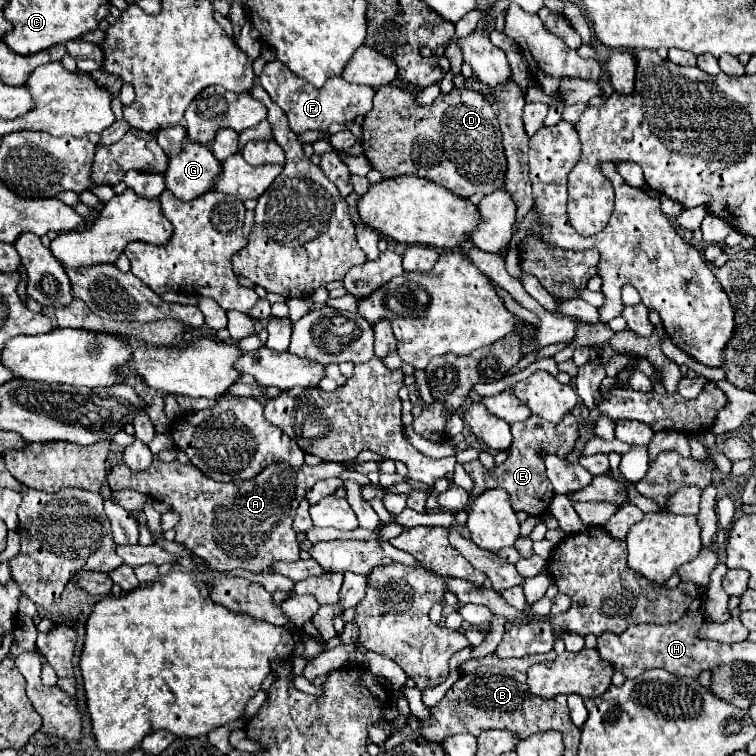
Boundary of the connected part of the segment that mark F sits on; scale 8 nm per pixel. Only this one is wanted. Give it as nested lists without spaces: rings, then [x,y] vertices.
[[[280,60],[266,62],[258,80],[260,80],[262,88],[270,94],[270,98],[284,110],[290,130],[296,134],[300,134],[304,130],[322,130],[324,132],[324,130],[328,130],[328,126],[332,122],[342,124],[346,120],[354,120],[356,116],[364,116],[372,108],[374,90],[370,86],[356,86],[356,84],[344,82],[340,76],[334,76],[334,78],[328,78],[322,88],[316,88],[316,86],[308,84],[306,80],[300,80],[288,68],[284,68],[284,64],[280,64]]]

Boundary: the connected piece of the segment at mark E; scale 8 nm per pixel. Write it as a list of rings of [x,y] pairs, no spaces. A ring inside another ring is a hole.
[[[566,414],[560,422],[548,422],[540,416],[530,416],[528,420],[524,422],[514,422],[510,424],[512,432],[514,432],[514,444],[512,444],[512,450],[508,454],[508,460],[500,466],[492,466],[492,468],[486,468],[482,466],[478,460],[474,462],[466,462],[464,464],[464,470],[468,472],[468,476],[472,478],[474,482],[474,488],[468,492],[470,494],[470,500],[466,504],[466,512],[470,512],[474,500],[490,490],[490,488],[504,488],[508,494],[510,494],[510,504],[512,508],[518,512],[526,512],[530,516],[540,516],[542,512],[546,512],[546,508],[550,506],[550,500],[554,496],[554,490],[550,481],[544,476],[544,458],[542,454],[556,454],[556,456],[568,456],[572,454],[574,450],[574,444],[578,440],[578,424],[572,424],[572,414]]]

